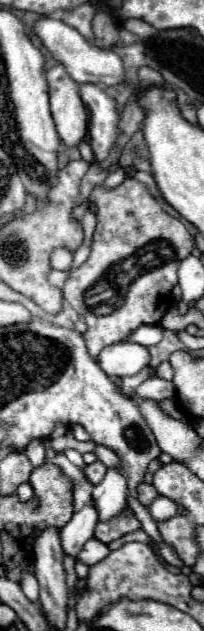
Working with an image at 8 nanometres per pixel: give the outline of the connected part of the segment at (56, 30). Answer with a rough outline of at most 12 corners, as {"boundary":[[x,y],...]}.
{"boundary":[[62,20],[34,26],[78,84],[124,84],[120,56]]}

